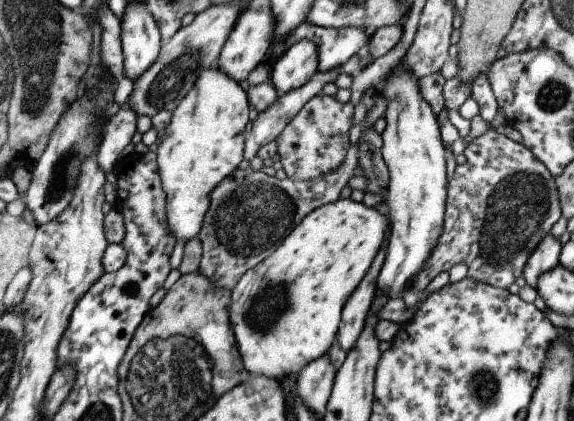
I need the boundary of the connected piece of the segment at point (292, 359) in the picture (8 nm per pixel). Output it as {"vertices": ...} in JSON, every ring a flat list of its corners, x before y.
{"vertices":[[336,199,308,213,262,262,247,270,233,286,229,323,243,367,269,379,280,380,300,372,309,362,329,350,335,340,341,310,356,284,364,276,383,239,384,220,372,207,352,199]]}

